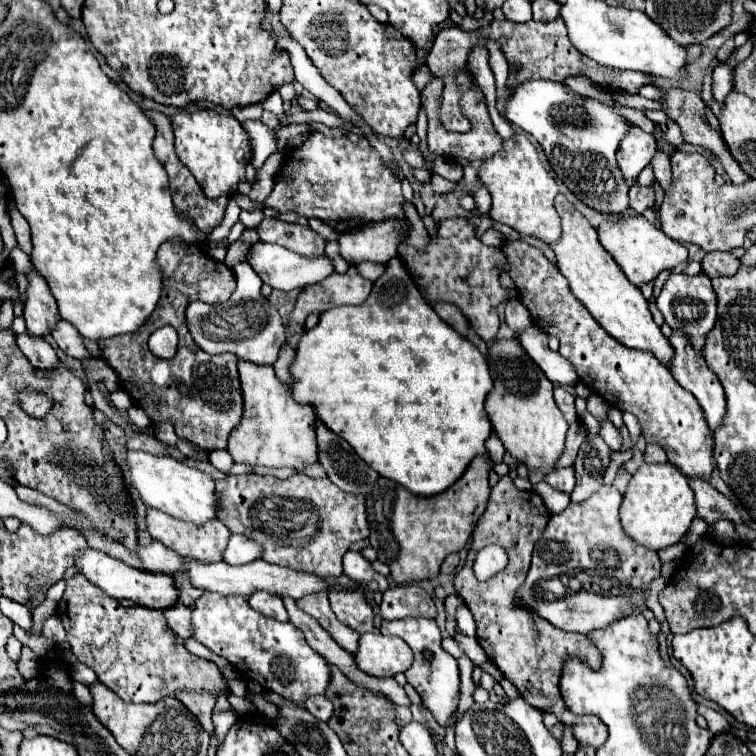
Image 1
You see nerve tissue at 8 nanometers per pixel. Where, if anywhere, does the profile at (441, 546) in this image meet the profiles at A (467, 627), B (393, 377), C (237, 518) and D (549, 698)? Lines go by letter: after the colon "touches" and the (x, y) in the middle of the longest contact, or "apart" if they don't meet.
A: apart
B: touches (435, 493)
C: touches (366, 517)
D: touches (482, 512)

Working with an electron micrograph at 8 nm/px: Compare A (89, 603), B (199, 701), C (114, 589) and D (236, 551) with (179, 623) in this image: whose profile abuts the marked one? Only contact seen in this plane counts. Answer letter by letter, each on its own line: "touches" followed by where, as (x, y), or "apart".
A: touches (169, 626)
B: apart
C: touches (169, 606)
D: apart

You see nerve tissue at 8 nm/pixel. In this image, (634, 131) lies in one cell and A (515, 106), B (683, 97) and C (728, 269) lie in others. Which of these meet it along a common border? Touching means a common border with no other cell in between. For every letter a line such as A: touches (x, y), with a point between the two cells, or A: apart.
A: touches (616, 158)
B: apart
C: apart

